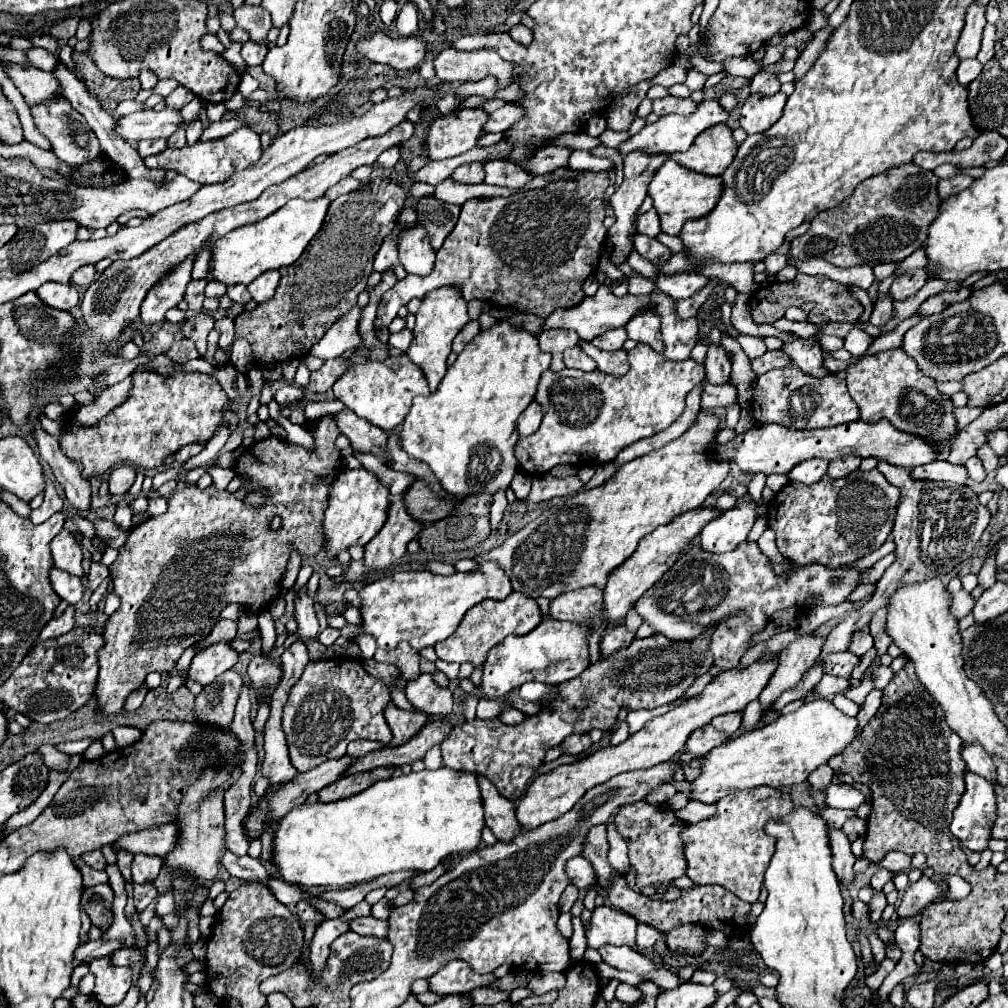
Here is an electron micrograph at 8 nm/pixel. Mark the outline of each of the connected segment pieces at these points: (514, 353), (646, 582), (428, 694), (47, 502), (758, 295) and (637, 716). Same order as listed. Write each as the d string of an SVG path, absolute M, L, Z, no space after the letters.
M497 322L495 326L481 330L475 340L471 340L471 344L467 344L467 348L457 356L453 366L447 368L447 374L435 394L429 394L427 398L415 398L399 434L403 450L409 456L429 464L447 492L469 494L489 488L495 494L499 488L507 488L517 472L517 460L513 454L515 440L519 438L517 418L533 402L539 378L549 364L551 356L539 350L537 336L529 334L521 326Z
M701 506L701 508L689 510L681 516L677 516L671 524L659 526L655 532L645 536L639 542L637 552L623 566L619 566L607 580L607 586L603 590L603 602L605 602L605 610L607 610L605 616L607 616L609 624L621 620L627 614L627 610L631 608L631 604L637 602L639 596L643 592L647 592L655 582L659 582L663 578L663 574L677 562L677 556L691 546L691 542L703 530L703 526L707 526L719 514L721 514L721 510L717 510L715 506L707 506L707 508Z
M421 674L405 684L405 696L413 708L429 716L449 716L453 710L453 694L449 688L441 688L429 674Z
M44 476L45 492L42 505L31 512L29 519L34 524L40 524L48 520L53 514L64 511L64 500L57 494L53 482Z
M797 274L795 282L783 284L783 282L773 282L763 288L759 288L755 294L749 298L749 308L751 308L751 318L755 324L773 324L775 320L783 318L787 308L791 306L803 306L805 302L813 302L813 310L807 314L807 322L823 326L829 322L857 322L857 318L863 314L863 306L851 298L849 290L825 276L807 276L807 274Z
M680 698L669 704L653 708L653 710L633 710L633 712L629 712L627 718L625 718L625 722L627 722L627 726L629 726L629 734L639 732L639 730L641 730L641 728L651 720L651 718L663 715L673 708L683 704L685 701L686 699Z

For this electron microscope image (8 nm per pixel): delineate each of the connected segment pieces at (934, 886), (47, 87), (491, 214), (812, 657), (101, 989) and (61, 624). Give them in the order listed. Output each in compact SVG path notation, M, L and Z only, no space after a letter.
M921 876L915 884L911 884L905 890L903 900L897 908L897 914L899 916L917 916L929 904L939 900L939 896L941 896L941 886L933 880L929 880L927 876Z
M11 64L7 68L7 76L13 80L13 84L23 94L27 106L43 104L43 100L61 96L61 84L59 84L59 80L55 80L55 76L51 72L43 72L33 66Z
M585 172L579 180L557 180L543 190L529 190L507 198L473 198L461 206L457 226L447 236L437 252L435 268L429 276L407 274L391 290L383 294L377 308L375 328L387 328L397 316L397 310L411 298L423 298L427 292L441 286L461 286L465 300L489 300L497 306L521 306L529 312L547 318L557 308L573 308L583 300L583 282L595 274L599 266L599 250L605 240L605 208L603 194L609 186L605 172Z
M803 634L779 652L779 668L759 696L763 712L767 712L771 702L787 688L793 688L801 680L801 676L815 664L821 654L823 642L825 638L819 634Z
M95 958L89 960L87 966L95 976L93 996L105 1006L115 1006L121 1004L127 990L131 988L131 970L111 966L109 960L111 958Z
M67 606L67 608L65 608L65 612L63 612L61 616L53 618L53 620L43 628L43 632L39 634L37 642L43 642L43 640L53 638L53 636L67 634L67 632L75 626L75 616L73 616L73 614L75 614L75 608L73 608L73 606Z

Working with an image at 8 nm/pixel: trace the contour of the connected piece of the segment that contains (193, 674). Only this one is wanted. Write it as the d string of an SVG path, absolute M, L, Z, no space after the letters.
M219 640L201 650L189 668L189 678L205 684L211 684L219 674L233 668L239 660L239 654L231 648L231 640Z

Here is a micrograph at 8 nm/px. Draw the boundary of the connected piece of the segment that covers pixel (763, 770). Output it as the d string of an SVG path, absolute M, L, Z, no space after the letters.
M815 698L805 702L799 710L779 716L777 722L767 724L761 730L747 732L731 742L713 748L701 756L701 772L691 782L689 800L715 804L731 790L753 790L759 786L793 786L805 782L805 778L831 756L845 750L855 738L857 718L845 716L831 702Z

